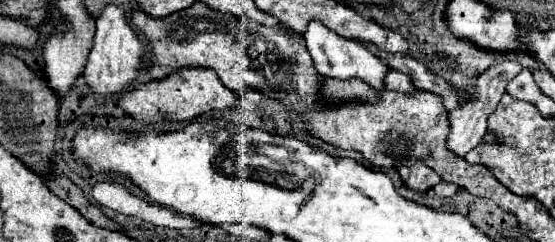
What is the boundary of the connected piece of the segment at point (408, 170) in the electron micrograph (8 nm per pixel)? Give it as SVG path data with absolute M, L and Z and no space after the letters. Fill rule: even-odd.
M415 161L409 167L399 167L399 175L403 183L415 191L427 191L441 181L441 177L429 165L425 165L425 161Z

